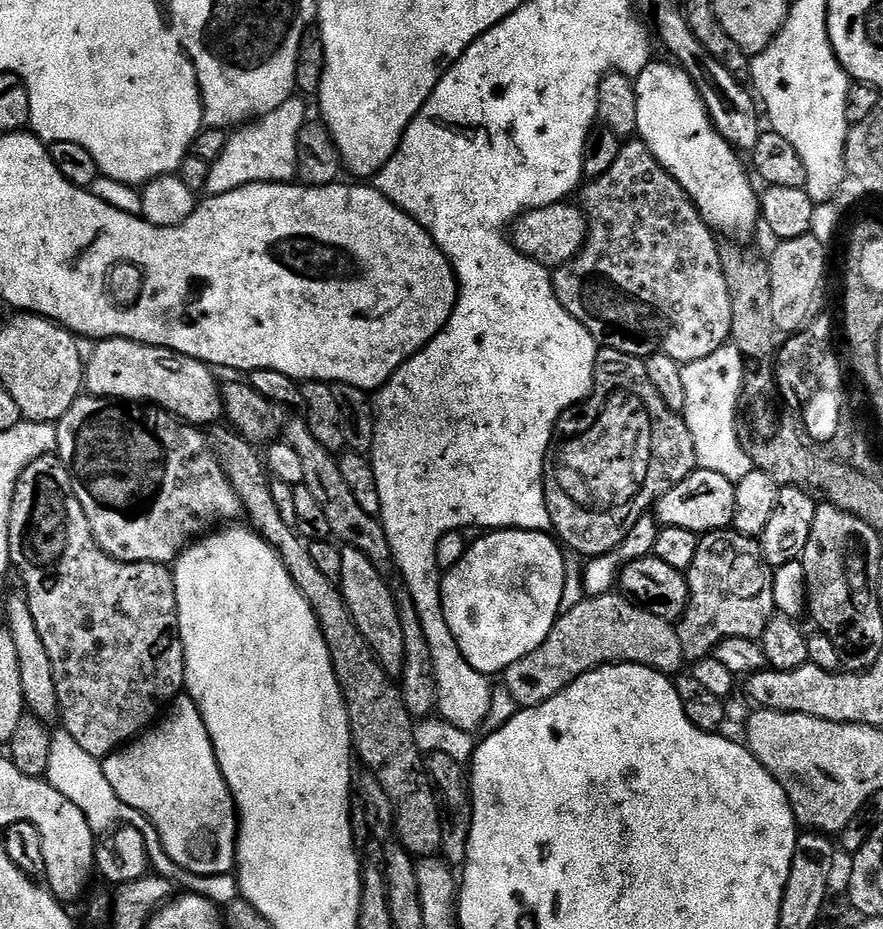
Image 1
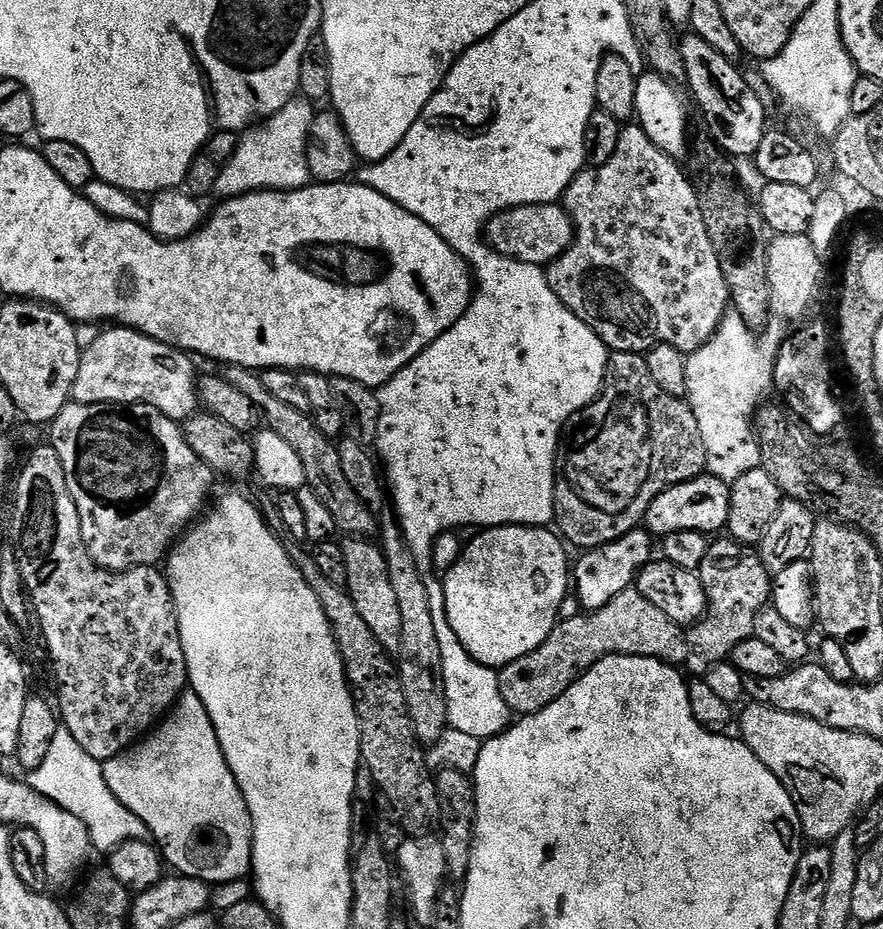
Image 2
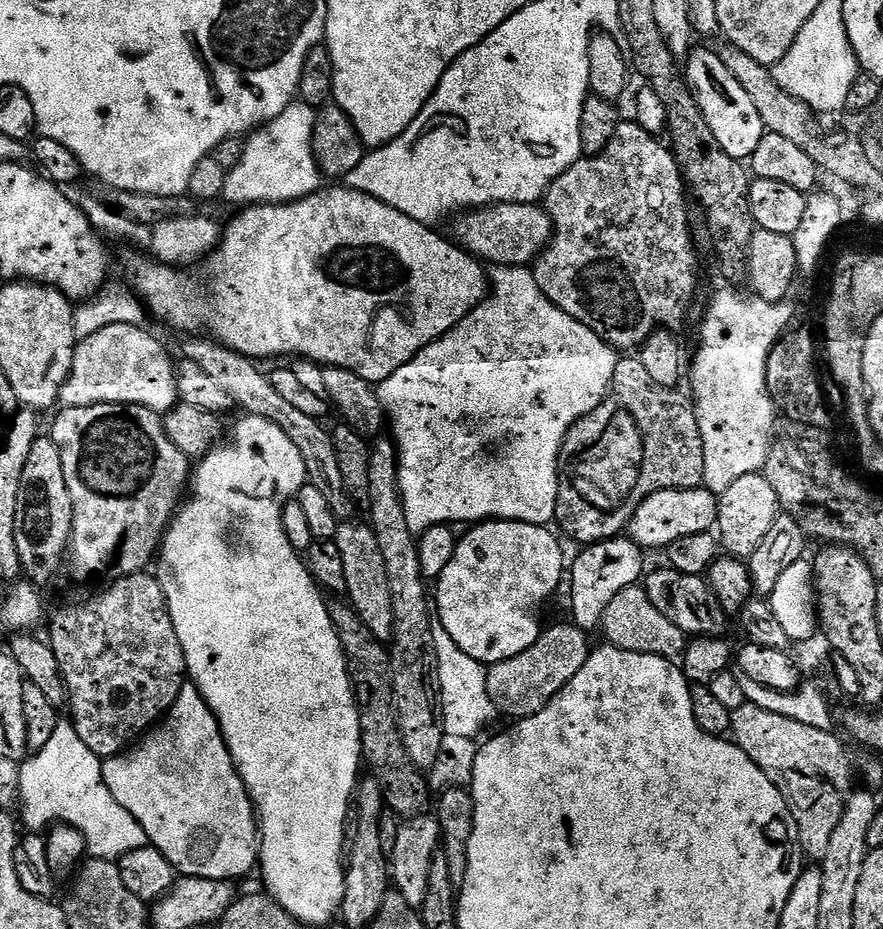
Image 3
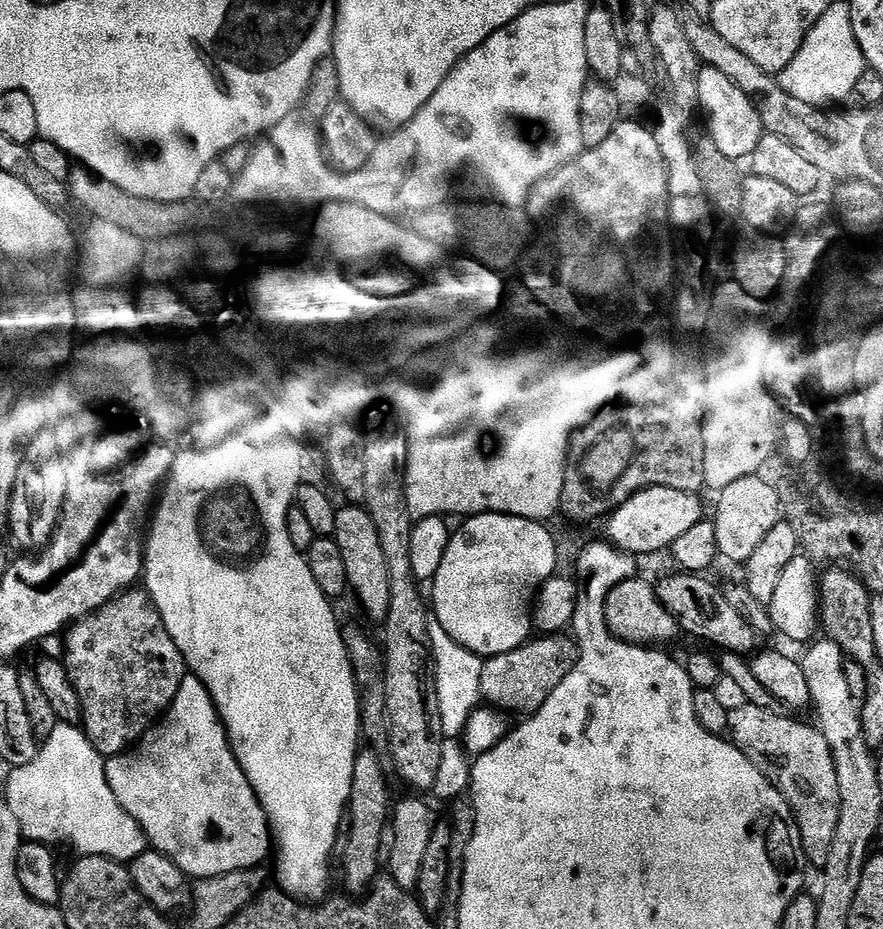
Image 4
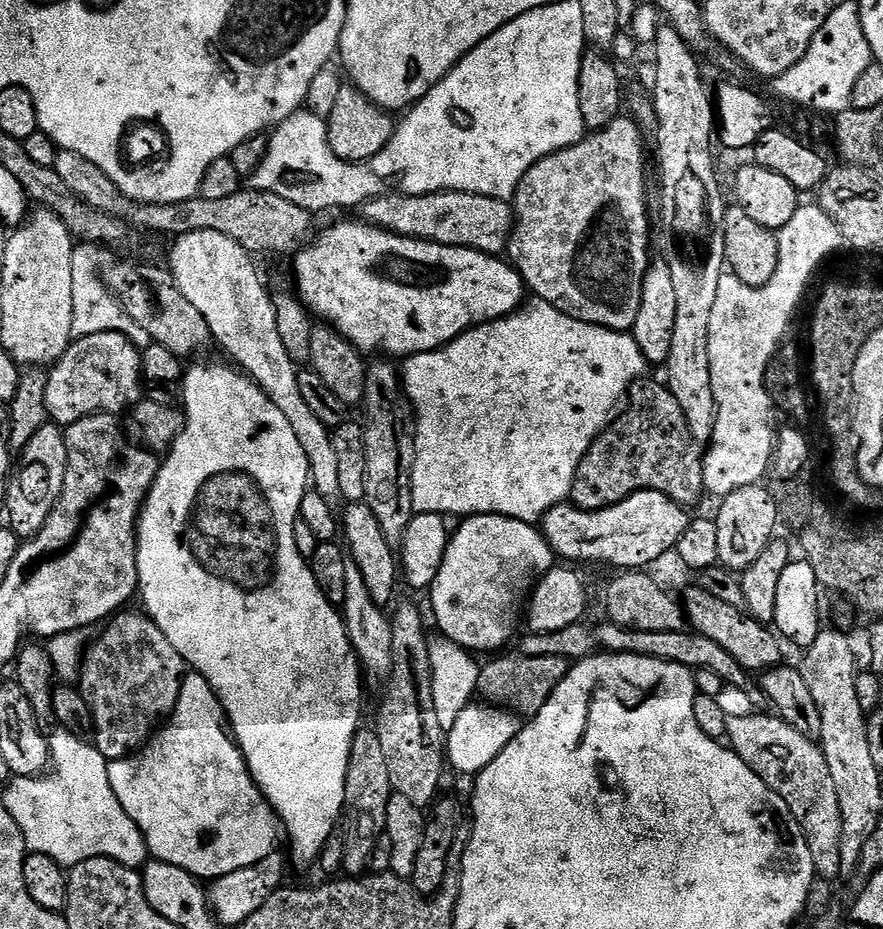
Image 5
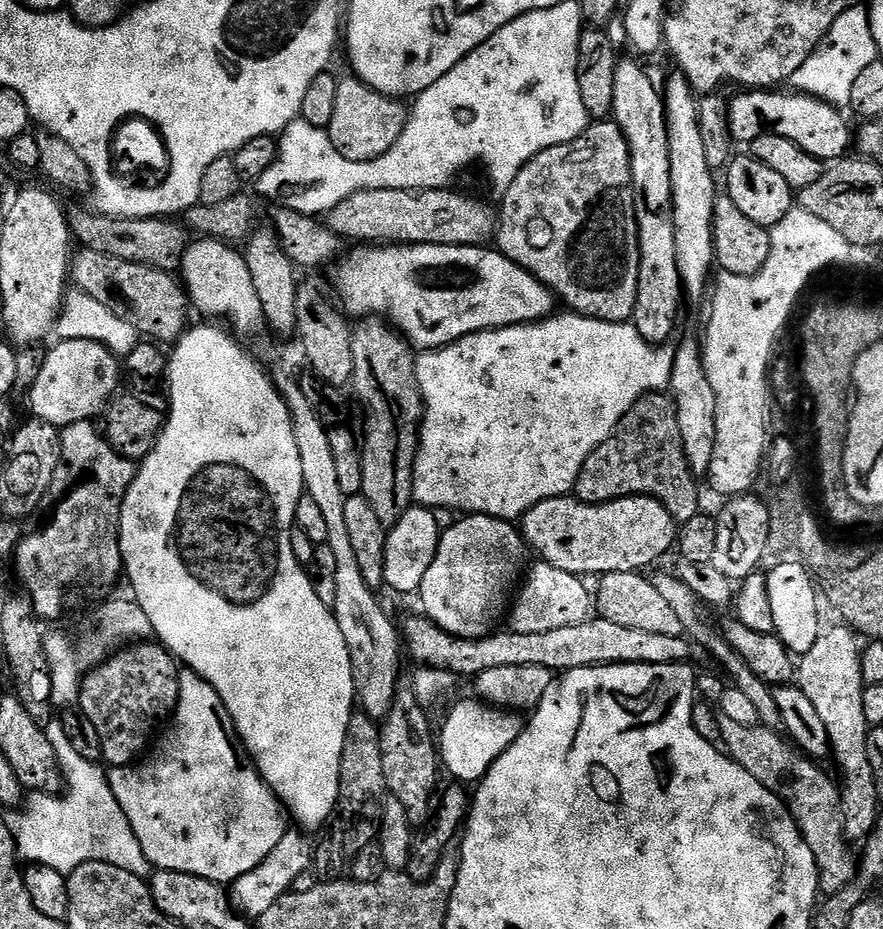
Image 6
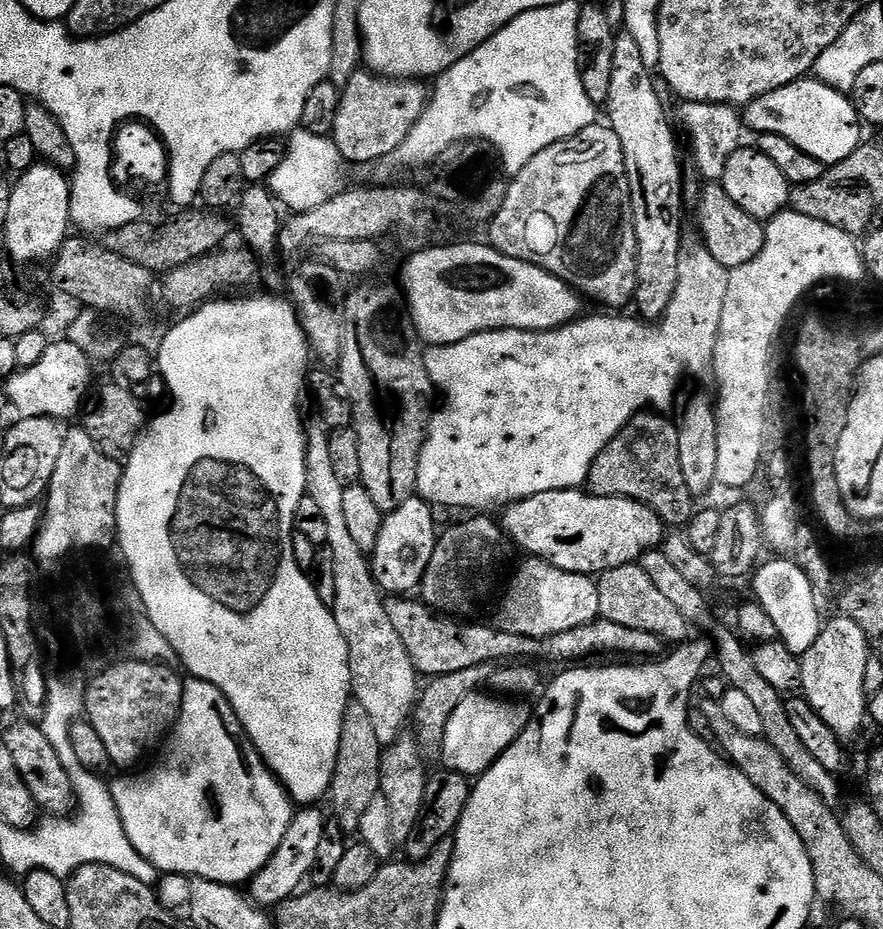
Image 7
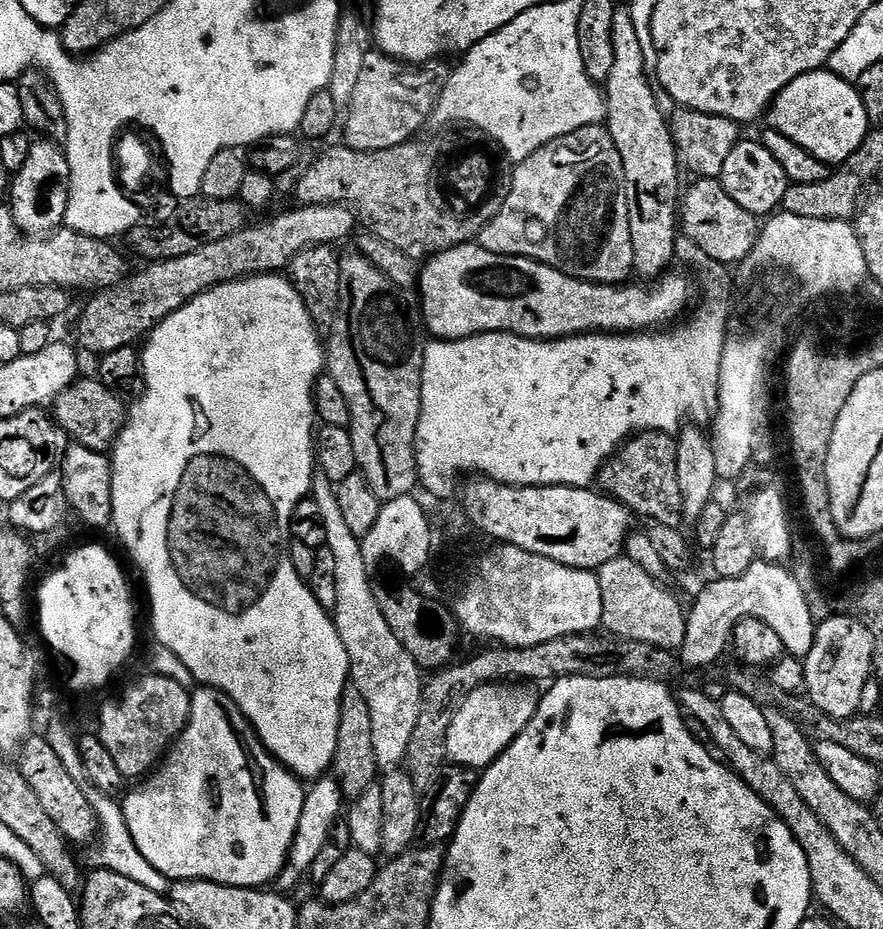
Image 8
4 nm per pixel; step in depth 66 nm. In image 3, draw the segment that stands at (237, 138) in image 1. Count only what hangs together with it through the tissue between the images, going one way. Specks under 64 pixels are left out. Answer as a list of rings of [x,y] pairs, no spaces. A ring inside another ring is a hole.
[[[293,102],[278,118],[259,125],[245,139],[242,162],[228,172],[223,199],[236,206],[288,204],[319,192],[322,173],[312,153],[312,131],[317,109],[303,102]]]

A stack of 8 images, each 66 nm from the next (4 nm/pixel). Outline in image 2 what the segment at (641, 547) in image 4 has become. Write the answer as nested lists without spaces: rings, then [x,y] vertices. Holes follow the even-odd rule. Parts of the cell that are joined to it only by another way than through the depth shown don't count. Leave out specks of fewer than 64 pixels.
[[[711,474],[696,476],[673,488],[667,488],[654,502],[650,502],[643,523],[653,537],[663,538],[674,534],[678,530],[698,530],[705,534],[716,534],[719,530],[727,529],[728,515],[730,514],[731,487],[725,481]]]

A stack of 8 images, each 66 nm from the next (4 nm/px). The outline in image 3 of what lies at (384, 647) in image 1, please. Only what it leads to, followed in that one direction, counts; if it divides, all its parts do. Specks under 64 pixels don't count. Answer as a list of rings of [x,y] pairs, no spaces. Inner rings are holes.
[[[341,523],[336,532],[336,545],[342,554],[342,567],[346,569],[347,603],[370,626],[374,638],[388,642],[394,630],[394,602],[390,602],[390,578],[386,578],[386,561],[382,559],[382,549],[378,547],[378,538],[374,538],[371,523]]]

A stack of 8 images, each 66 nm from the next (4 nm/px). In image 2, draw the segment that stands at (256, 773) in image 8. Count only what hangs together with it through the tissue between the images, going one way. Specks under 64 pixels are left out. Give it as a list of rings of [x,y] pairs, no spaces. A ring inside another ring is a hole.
[[[186,690],[177,698],[170,711],[145,735],[136,741],[125,752],[120,752],[114,758],[103,761],[104,781],[106,786],[126,806],[128,812],[134,813],[141,822],[148,827],[148,835],[160,850],[160,855],[169,865],[172,864],[181,876],[189,876],[195,880],[205,880],[209,886],[228,884],[231,880],[245,879],[252,870],[252,815],[246,806],[246,798],[222,754],[222,746],[218,742],[218,734],[214,730],[214,722],[210,722],[210,714],[206,714],[206,706],[202,706],[202,698],[191,690]]]

